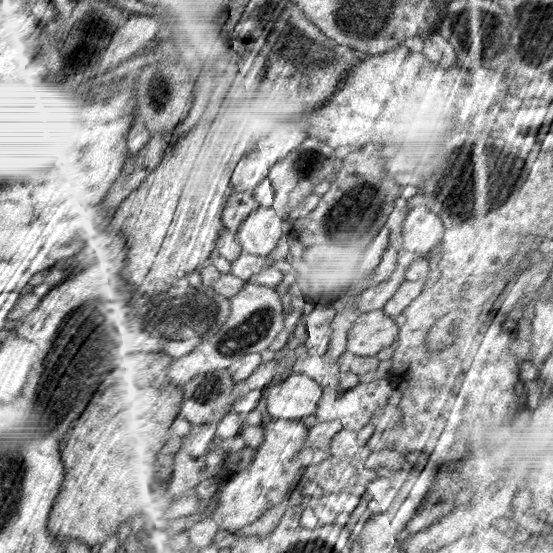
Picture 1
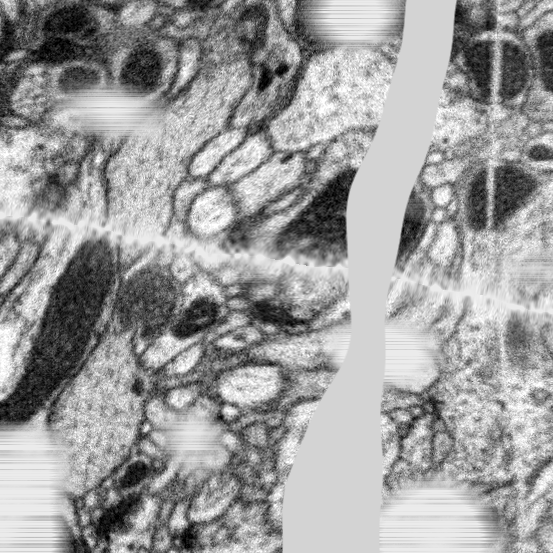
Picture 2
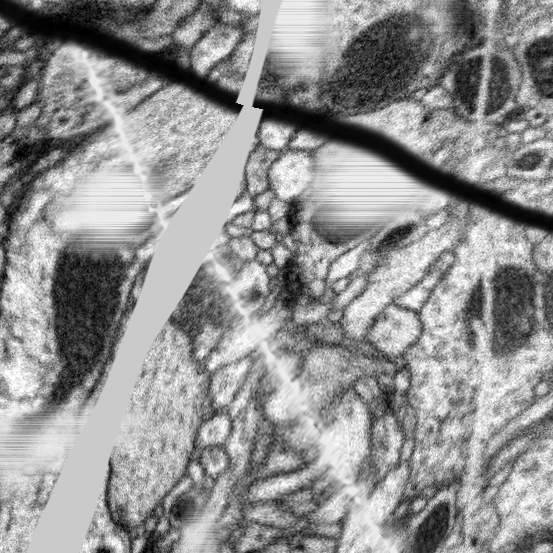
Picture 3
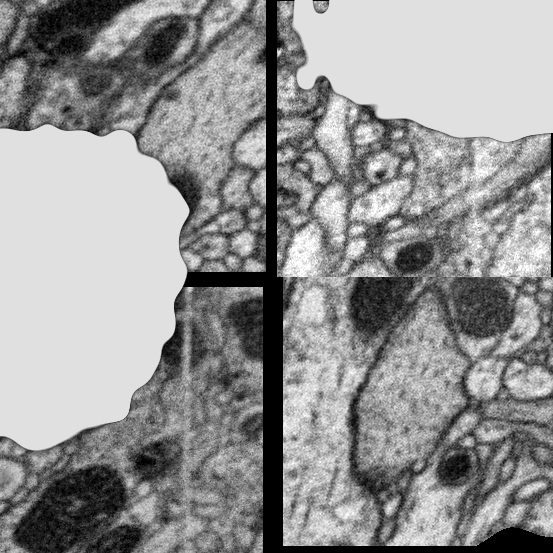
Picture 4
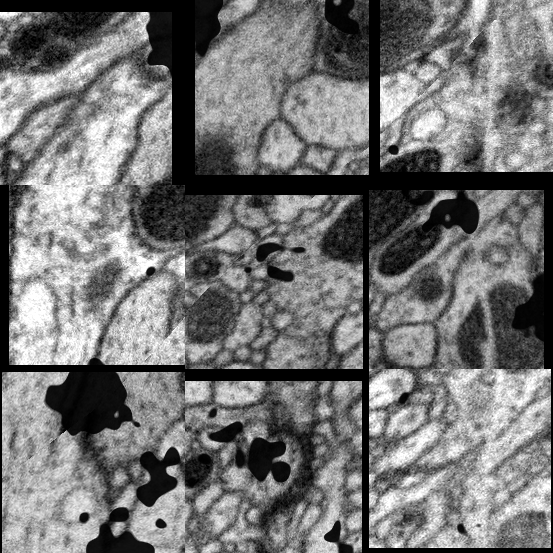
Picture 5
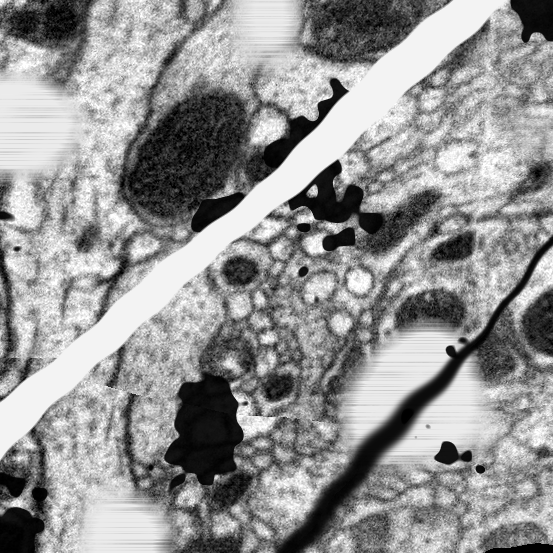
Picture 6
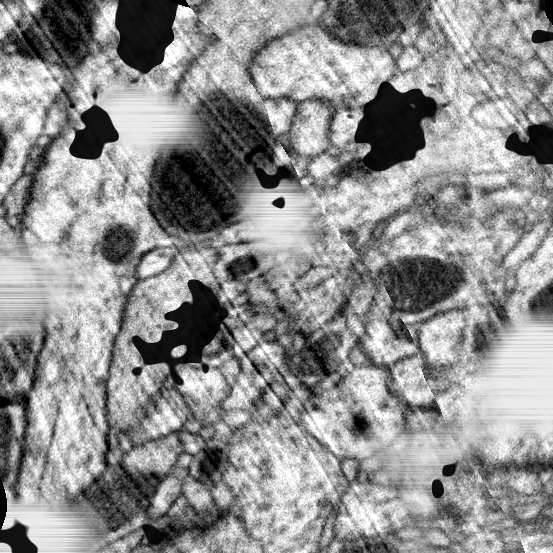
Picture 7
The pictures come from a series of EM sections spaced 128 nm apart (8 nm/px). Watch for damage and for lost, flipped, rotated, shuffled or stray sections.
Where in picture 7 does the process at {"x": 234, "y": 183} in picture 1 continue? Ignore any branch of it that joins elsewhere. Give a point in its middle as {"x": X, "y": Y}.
{"x": 277, "y": 116}

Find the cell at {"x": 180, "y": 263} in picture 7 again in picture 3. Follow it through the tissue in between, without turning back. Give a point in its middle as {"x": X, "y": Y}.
{"x": 151, "y": 436}

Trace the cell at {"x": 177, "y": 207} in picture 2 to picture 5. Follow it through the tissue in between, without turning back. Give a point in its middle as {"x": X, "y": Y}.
{"x": 250, "y": 210}

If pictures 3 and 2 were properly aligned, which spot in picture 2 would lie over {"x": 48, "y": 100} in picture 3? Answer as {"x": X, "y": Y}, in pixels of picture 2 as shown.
{"x": 32, "y": 119}

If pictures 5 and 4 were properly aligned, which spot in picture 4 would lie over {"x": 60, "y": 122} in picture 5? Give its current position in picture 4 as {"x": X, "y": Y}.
{"x": 80, "y": 103}

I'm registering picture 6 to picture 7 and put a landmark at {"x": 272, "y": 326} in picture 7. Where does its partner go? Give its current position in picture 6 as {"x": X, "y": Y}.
{"x": 292, "y": 342}

